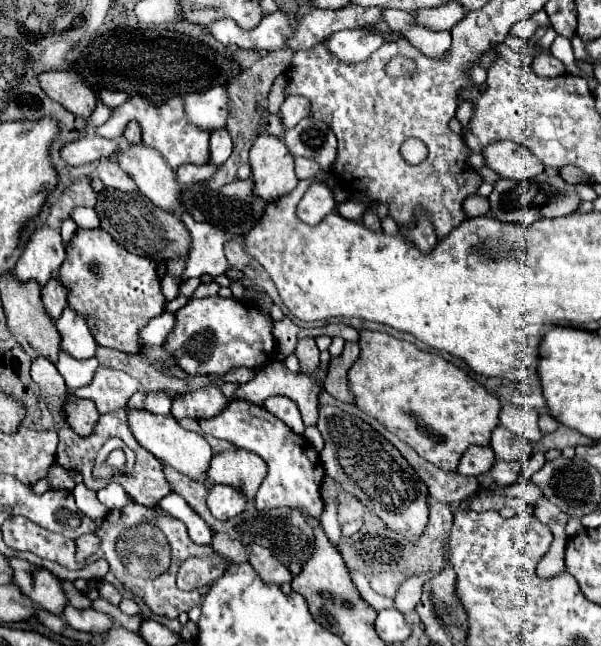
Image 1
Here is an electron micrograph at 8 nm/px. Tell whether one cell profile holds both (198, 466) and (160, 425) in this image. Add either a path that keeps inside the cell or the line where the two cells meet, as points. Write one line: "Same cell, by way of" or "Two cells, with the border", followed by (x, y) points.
Same cell, by way of (178, 446)

